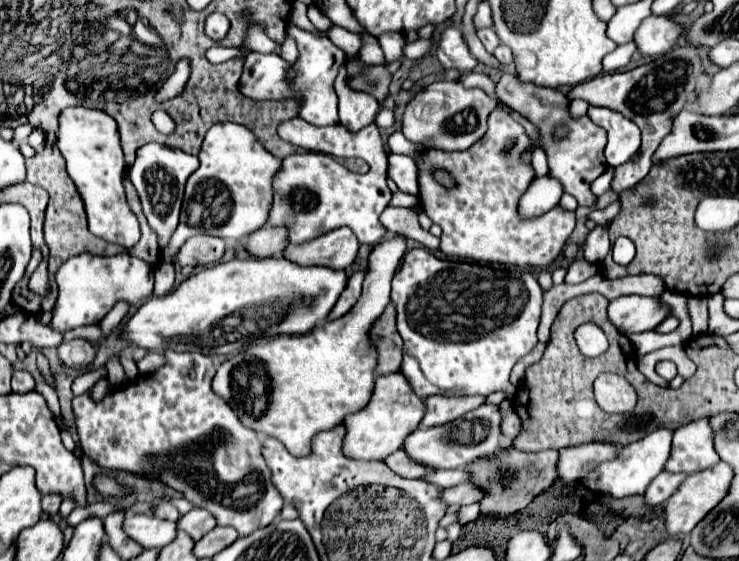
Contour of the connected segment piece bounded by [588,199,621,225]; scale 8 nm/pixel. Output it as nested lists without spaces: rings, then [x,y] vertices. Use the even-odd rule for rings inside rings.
[[[618,199],[616,202],[610,204],[602,210],[593,210],[589,214],[588,219],[593,220],[597,225],[606,225],[611,222],[615,216],[617,216],[620,210],[621,203]]]

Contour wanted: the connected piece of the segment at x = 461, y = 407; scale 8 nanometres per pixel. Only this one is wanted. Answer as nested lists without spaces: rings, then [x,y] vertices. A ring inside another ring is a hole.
[[[429,396],[425,398],[427,412],[421,420],[421,428],[433,428],[437,424],[457,420],[481,404],[485,404],[485,396]]]

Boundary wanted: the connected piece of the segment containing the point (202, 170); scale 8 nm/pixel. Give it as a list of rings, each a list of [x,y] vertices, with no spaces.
[[[233,122],[213,124],[203,140],[203,146],[199,152],[199,162],[201,162],[199,170],[193,172],[193,176],[187,180],[179,226],[173,232],[169,244],[161,250],[163,260],[171,262],[171,264],[175,262],[175,256],[177,256],[181,244],[187,238],[191,238],[195,234],[209,234],[209,236],[219,236],[225,240],[245,238],[245,236],[253,234],[257,228],[265,226],[265,222],[269,220],[269,208],[273,206],[273,176],[281,170],[281,160],[273,158],[273,154],[269,154],[267,148],[261,146],[261,142],[245,126],[233,124]]]

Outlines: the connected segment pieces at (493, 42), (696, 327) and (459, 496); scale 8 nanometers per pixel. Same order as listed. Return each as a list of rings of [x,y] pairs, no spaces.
[[[483,28],[483,30],[479,30],[479,32],[477,32],[477,36],[479,36],[479,40],[483,42],[483,46],[485,46],[485,50],[487,50],[489,54],[493,54],[493,52],[495,52],[495,48],[499,46],[499,36],[495,34],[495,30]]]
[[[689,296],[687,302],[689,302],[691,322],[693,322],[693,334],[705,334],[707,332],[707,320],[709,320],[707,300],[699,298],[699,296]]]
[[[457,484],[453,488],[443,490],[443,500],[447,504],[473,504],[485,498],[485,490],[477,488],[477,484]]]

